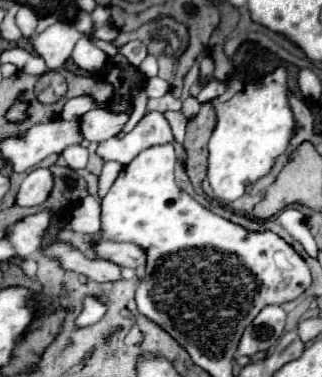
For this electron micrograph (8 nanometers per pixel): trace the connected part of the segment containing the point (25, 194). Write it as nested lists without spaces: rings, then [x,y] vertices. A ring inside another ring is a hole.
[[[32,169],[20,185],[16,205],[22,205],[22,207],[42,205],[46,201],[46,197],[50,195],[50,191],[52,191],[50,169]]]

